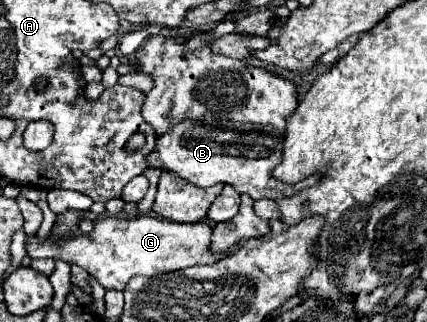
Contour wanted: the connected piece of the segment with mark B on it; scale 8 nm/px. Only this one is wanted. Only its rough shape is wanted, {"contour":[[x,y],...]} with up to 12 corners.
{"contour":[[181,122],[145,156],[199,188],[231,184],[253,200],[291,196],[271,178],[283,144]]}

